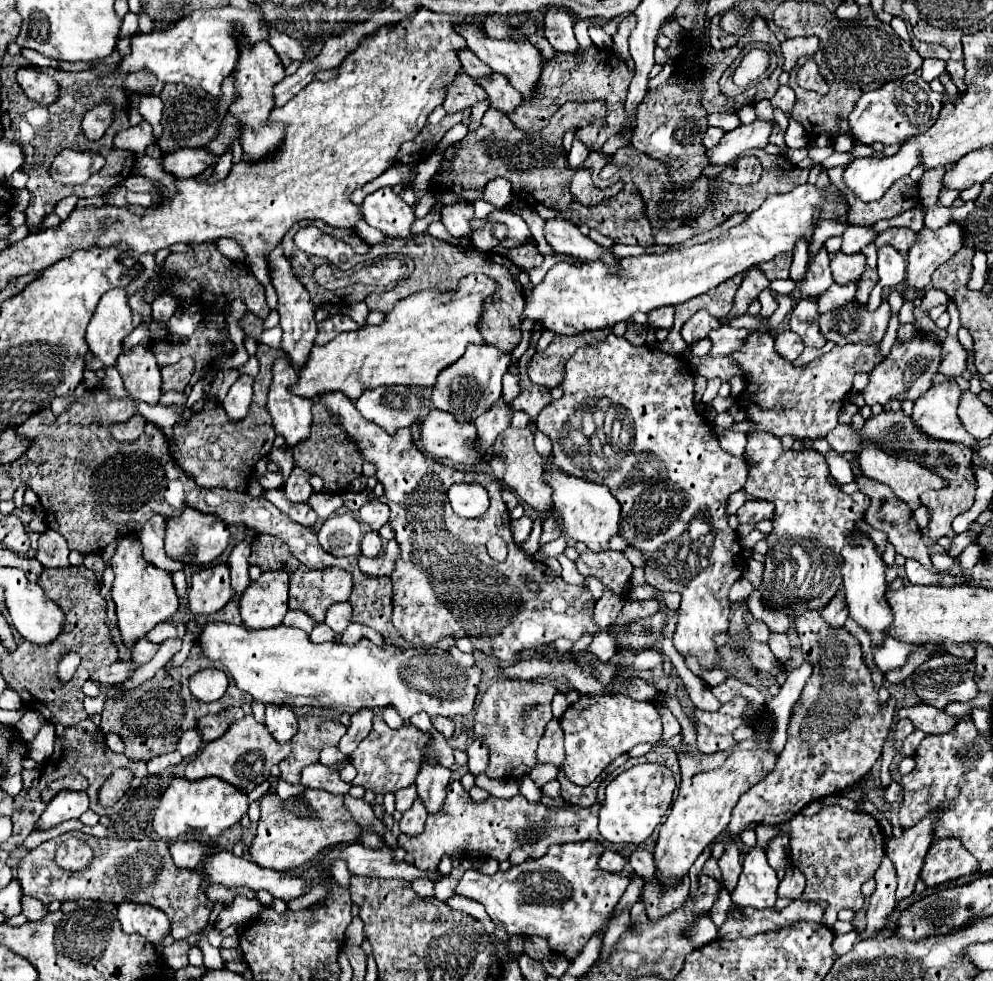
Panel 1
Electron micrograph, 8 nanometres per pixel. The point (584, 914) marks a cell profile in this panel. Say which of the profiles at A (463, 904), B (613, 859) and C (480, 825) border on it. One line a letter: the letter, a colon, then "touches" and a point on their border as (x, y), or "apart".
A: touches (479, 903)
B: touches (605, 869)
C: touches (566, 843)

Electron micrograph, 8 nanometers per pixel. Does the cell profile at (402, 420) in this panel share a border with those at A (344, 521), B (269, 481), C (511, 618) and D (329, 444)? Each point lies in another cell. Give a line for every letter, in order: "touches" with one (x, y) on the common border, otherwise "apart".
A: apart
B: apart
C: touches (376, 423)
D: apart

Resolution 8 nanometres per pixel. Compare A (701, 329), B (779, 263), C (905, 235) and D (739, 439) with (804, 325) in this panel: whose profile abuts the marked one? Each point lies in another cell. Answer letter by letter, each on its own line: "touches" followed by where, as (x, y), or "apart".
A: apart
B: apart
C: apart
D: apart

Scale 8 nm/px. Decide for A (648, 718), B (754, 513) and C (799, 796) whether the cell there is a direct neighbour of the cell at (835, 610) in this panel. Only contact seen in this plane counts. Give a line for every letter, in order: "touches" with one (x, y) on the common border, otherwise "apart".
A: apart
B: apart
C: touches (829, 623)

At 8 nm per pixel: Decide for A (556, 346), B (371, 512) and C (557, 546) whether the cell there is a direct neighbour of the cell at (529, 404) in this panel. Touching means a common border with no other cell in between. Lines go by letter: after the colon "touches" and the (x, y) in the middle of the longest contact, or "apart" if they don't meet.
A: touches (531, 379)
B: apart
C: apart

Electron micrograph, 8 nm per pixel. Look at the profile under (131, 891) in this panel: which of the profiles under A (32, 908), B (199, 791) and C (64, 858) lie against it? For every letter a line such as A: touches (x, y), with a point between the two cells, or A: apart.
A: touches (36, 898)
B: touches (161, 838)
C: touches (67, 869)

